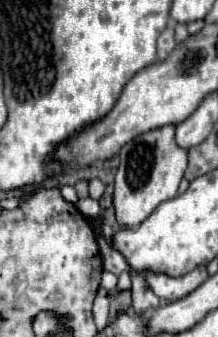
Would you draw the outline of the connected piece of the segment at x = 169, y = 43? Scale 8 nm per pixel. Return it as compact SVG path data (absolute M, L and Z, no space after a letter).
M164 29L164 31L160 33L160 37L158 37L158 59L164 61L164 59L172 53L174 47L176 47L174 31L172 31L172 29Z

